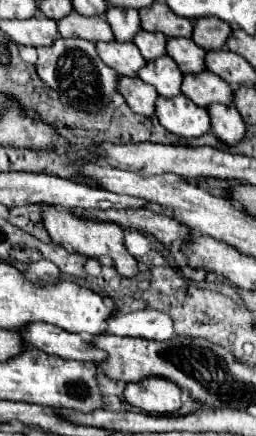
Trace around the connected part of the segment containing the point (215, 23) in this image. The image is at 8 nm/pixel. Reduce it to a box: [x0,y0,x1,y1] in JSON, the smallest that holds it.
[191,18,231,50]

